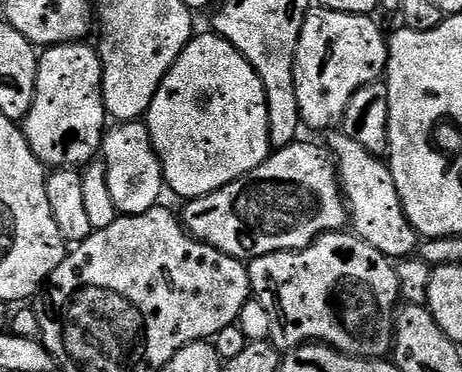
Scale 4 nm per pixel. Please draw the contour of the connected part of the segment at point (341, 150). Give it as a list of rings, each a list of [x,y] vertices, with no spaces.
[[[337,134],[326,143],[326,148],[334,157],[340,178],[340,191],[348,206],[350,228],[355,235],[362,237],[374,250],[387,256],[393,262],[400,262],[403,256],[417,251],[418,233],[406,218],[402,202],[398,198],[398,186],[394,186],[392,172],[381,157],[370,154],[354,142],[354,138]]]

